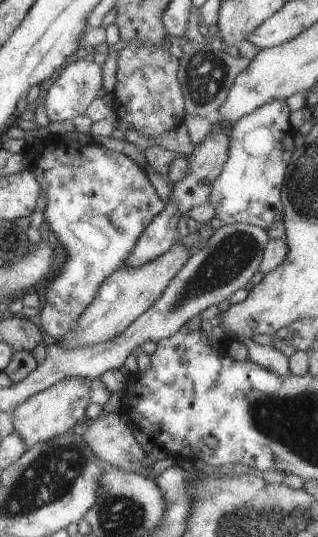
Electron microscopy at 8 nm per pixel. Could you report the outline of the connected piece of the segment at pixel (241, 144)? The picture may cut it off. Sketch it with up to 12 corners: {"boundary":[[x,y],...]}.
{"boundary":[[285,99],[241,115],[207,202],[267,230],[295,131]]}

